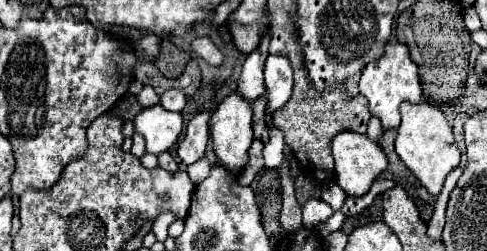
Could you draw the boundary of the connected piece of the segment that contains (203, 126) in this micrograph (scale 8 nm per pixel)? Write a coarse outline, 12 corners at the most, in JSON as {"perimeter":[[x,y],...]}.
{"perimeter":[[211,110],[195,114],[177,148],[187,166],[205,154]]}

